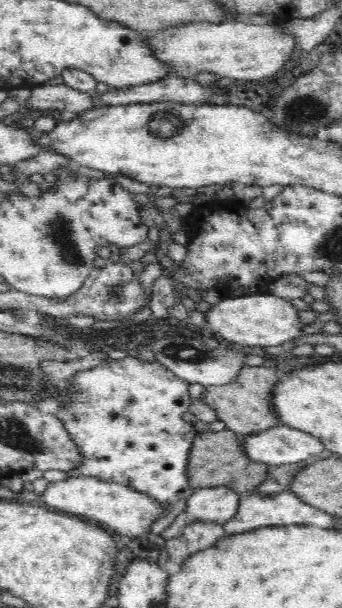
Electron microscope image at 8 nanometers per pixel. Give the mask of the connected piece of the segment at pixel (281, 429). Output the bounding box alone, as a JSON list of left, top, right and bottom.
[242,424,326,466]

